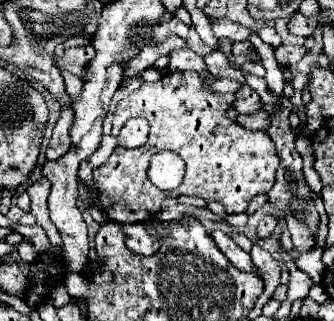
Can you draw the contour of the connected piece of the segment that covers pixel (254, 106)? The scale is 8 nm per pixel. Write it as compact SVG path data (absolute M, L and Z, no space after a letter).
M243 84L241 90L239 90L235 96L237 96L237 100L235 100L235 110L237 110L239 114L255 114L255 112L259 112L261 106L263 106L259 94L257 94L251 86L247 86L247 84Z

